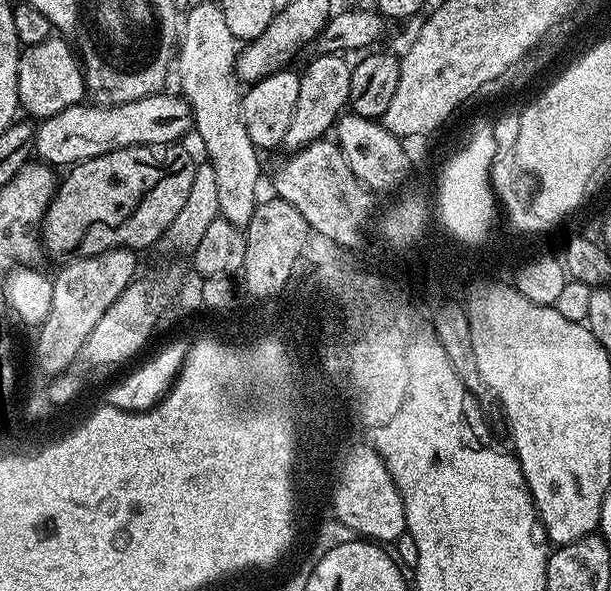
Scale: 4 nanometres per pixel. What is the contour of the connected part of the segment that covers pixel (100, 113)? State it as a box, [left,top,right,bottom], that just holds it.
[33,91,192,167]

